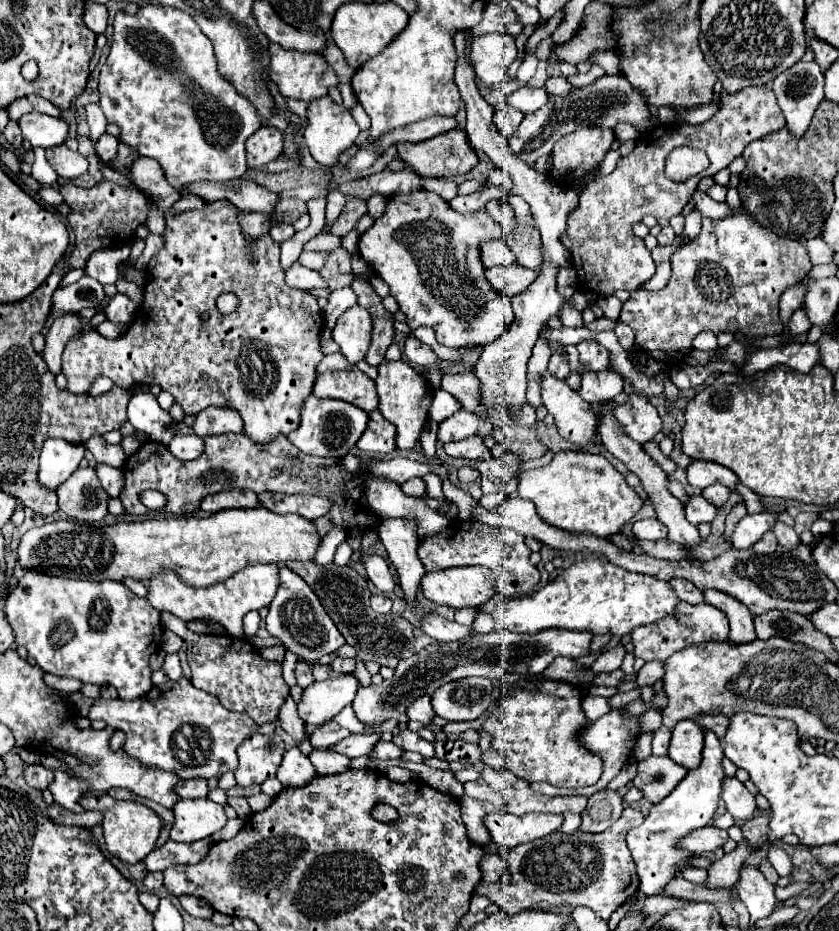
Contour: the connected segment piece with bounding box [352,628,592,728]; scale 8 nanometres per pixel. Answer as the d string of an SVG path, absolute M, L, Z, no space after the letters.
M500 628L490 634L468 636L462 642L450 642L450 644L436 642L432 646L426 646L418 654L400 660L400 664L394 670L394 676L386 678L382 684L360 686L352 702L352 708L358 720L370 728L378 728L386 720L396 720L406 724L408 722L406 708L424 694L432 696L434 690L438 690L446 682L462 680L468 676L484 676L490 680L500 680L508 672L540 674L556 656L568 656L568 658L588 656L590 640L592 634L588 632L570 632L562 628L548 628L532 636L510 634L504 628Z

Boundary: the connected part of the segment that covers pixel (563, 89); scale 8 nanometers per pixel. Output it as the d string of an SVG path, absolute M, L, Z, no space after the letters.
M550 76L550 78L546 80L546 90L548 90L550 96L554 96L554 94L556 94L556 96L566 96L566 92L568 92L570 88L572 88L572 86L568 84L568 80L566 80L564 76L560 76L560 78L552 78L552 76Z

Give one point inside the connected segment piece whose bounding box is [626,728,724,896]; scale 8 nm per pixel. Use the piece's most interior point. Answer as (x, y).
(654, 845)

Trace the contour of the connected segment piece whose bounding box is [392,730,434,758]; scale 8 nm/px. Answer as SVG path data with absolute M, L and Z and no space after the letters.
M402 730L402 732L398 732L398 734L392 738L392 742L398 744L402 750L412 750L412 752L422 754L424 758L432 758L432 756L434 756L434 746L432 746L432 742L428 742L428 740L424 740L424 738L418 738L416 732Z

